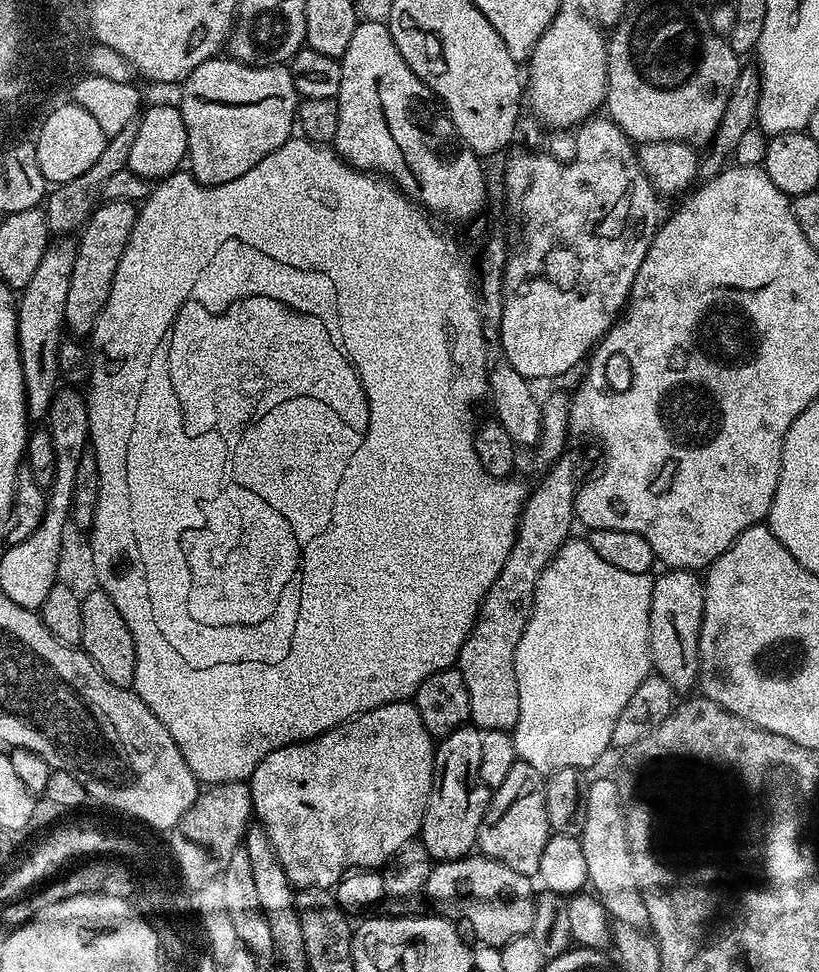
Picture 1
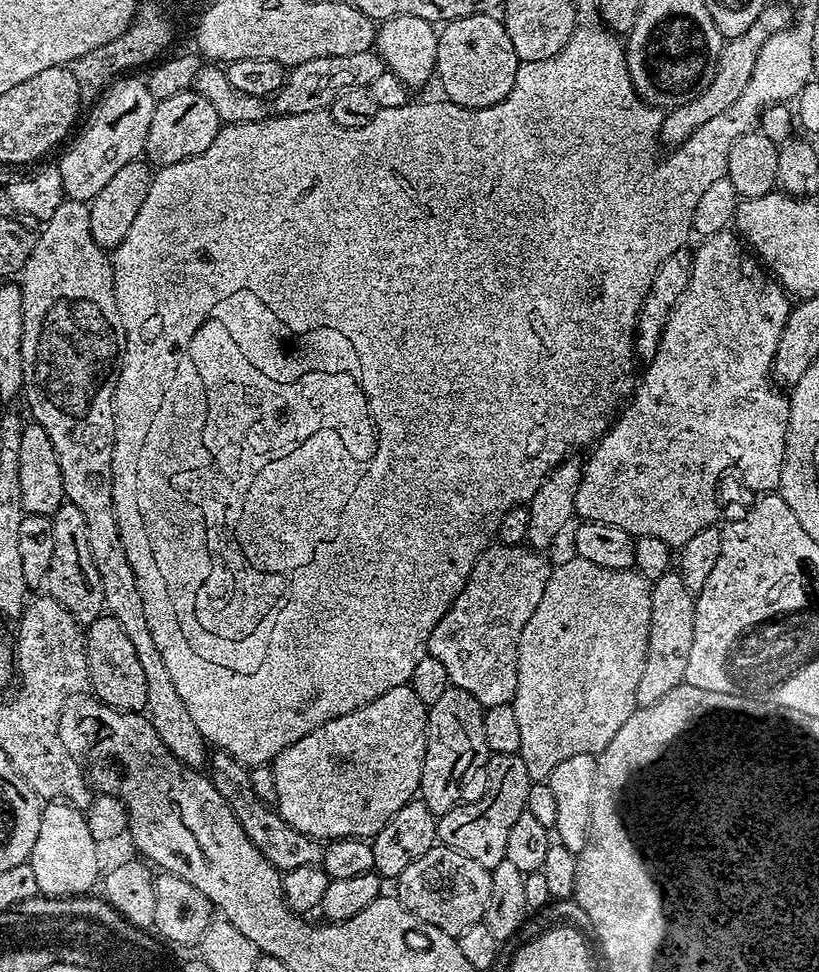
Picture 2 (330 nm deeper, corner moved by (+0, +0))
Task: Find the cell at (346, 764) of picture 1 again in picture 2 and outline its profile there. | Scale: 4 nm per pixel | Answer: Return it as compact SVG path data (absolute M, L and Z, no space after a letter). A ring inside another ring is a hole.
M408 684L394 686L394 690L386 690L386 694L374 698L374 702L366 702L366 706L358 706L358 710L350 714L320 724L271 760L276 811L294 830L321 842L347 836L375 836L420 791L427 725L428 708L418 702L418 694L414 694Z

